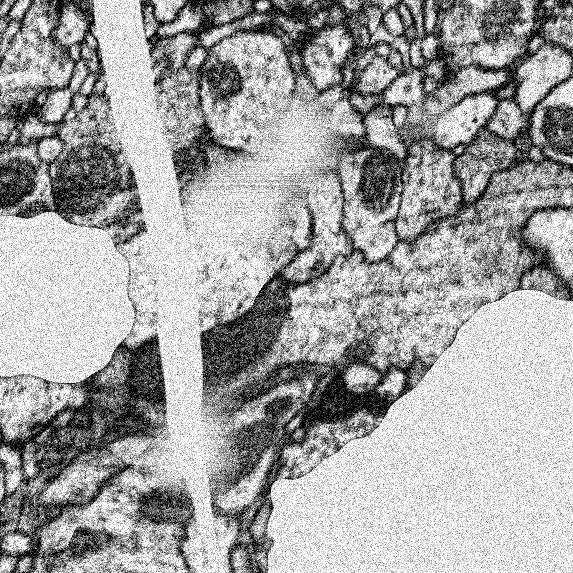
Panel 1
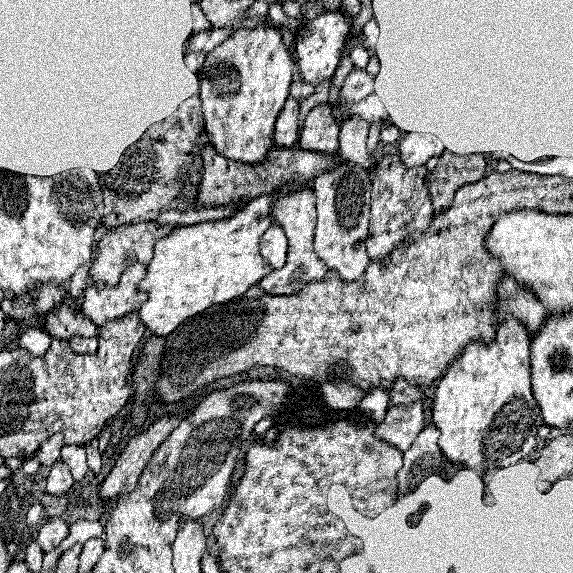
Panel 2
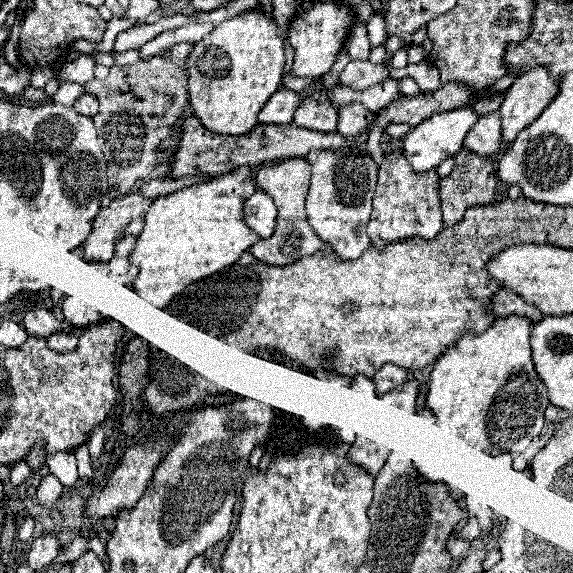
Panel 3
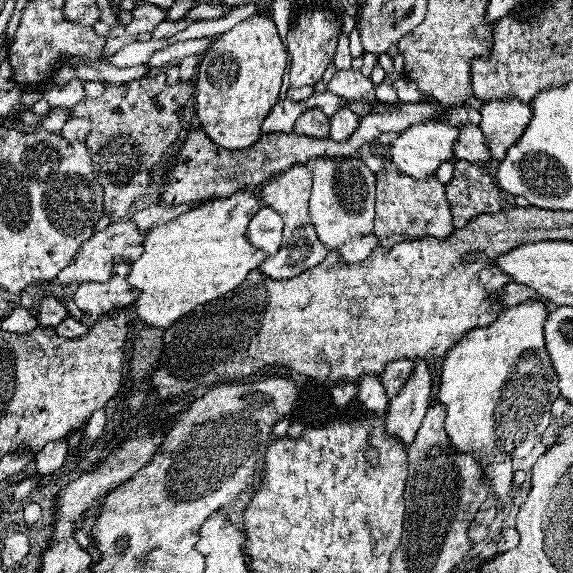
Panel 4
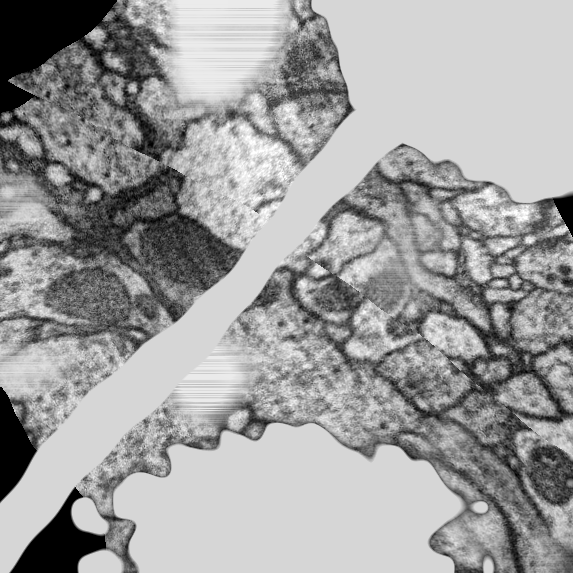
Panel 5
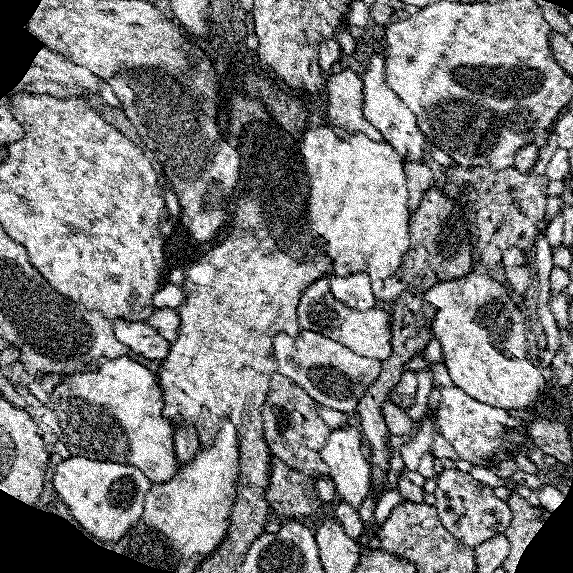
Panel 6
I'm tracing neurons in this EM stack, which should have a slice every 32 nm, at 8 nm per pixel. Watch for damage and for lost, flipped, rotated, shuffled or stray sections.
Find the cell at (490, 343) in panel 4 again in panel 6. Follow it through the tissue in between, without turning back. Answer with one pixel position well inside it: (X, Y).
(114, 412)

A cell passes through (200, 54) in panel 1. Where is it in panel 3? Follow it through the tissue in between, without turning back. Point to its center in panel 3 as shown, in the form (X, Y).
(182, 52)

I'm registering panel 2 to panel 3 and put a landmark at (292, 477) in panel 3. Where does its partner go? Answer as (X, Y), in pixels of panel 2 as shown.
(310, 445)

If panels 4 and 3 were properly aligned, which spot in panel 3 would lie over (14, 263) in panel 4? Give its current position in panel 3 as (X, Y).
(4, 273)

